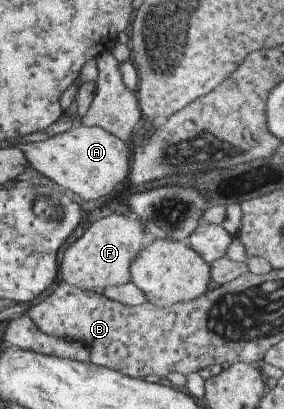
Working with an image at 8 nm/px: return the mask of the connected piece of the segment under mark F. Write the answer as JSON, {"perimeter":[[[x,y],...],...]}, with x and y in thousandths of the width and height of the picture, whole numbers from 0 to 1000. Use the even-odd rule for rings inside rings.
{"perimeter":[[[387,518],[331,540],[225,616],[211,641],[215,687],[292,711],[345,711],[458,687],[454,650],[532,577],[500,562],[489,538],[444,533],[447,523]]]}

